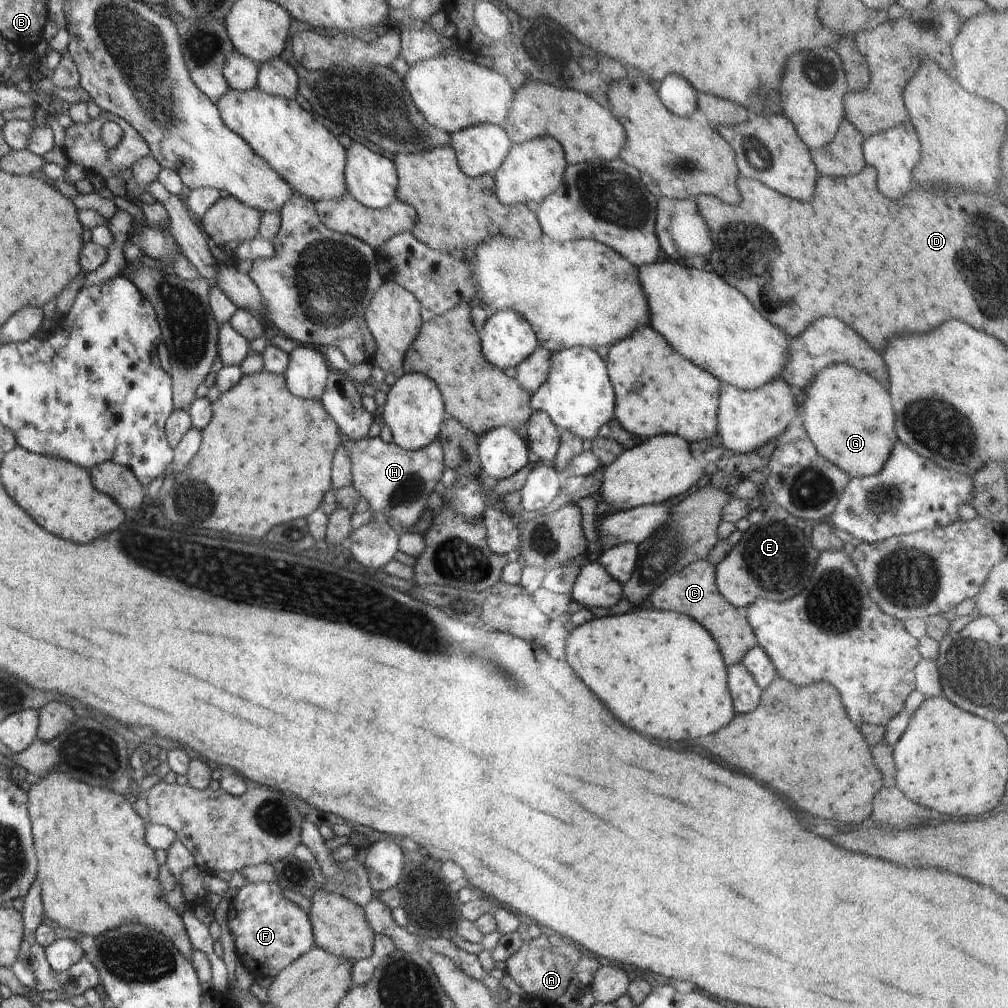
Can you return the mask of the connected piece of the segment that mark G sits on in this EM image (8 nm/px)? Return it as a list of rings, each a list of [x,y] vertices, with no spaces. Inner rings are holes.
[[[846,363],[829,364],[806,388],[804,423],[816,450],[850,478],[878,474],[891,458],[898,438],[894,434],[894,412],[890,393],[871,374]]]

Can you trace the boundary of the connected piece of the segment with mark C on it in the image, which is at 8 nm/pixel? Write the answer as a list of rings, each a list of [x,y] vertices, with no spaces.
[[[708,560],[694,561],[666,578],[647,596],[646,604],[661,611],[681,612],[699,622],[717,642],[727,666],[740,663],[746,652],[757,644],[744,611],[730,604],[720,594],[715,579],[715,566]]]

